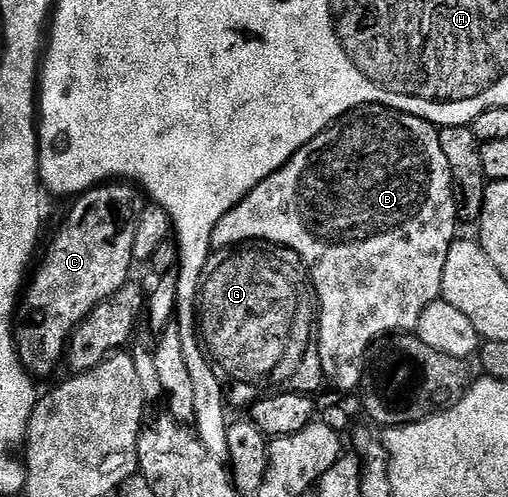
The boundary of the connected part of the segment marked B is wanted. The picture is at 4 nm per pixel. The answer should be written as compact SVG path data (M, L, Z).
M369 105L355 107L340 118L339 123L331 126L314 141L307 143L282 169L278 169L266 181L262 181L248 194L218 225L214 225L212 246L215 250L225 251L228 247L238 247L241 243L259 241L262 243L275 243L278 247L290 249L304 262L308 268L310 282L314 288L315 298L318 300L318 320L320 323L319 346L323 378L337 391L352 393L357 390L360 383L360 374L363 373L364 354L368 346L375 339L383 340L397 333L415 332L422 313L431 303L437 302L442 295L442 273L446 269L446 257L450 253L452 244L458 238L456 232L458 224L458 204L456 192L452 185L452 170L446 153L442 153L442 141L435 123L420 119L417 115L407 115L405 111L395 111L392 107Z

